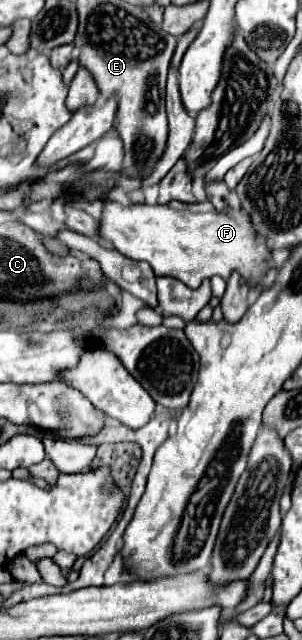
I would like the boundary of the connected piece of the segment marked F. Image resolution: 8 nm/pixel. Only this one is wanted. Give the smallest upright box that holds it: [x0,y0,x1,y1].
[101,201,275,289]

